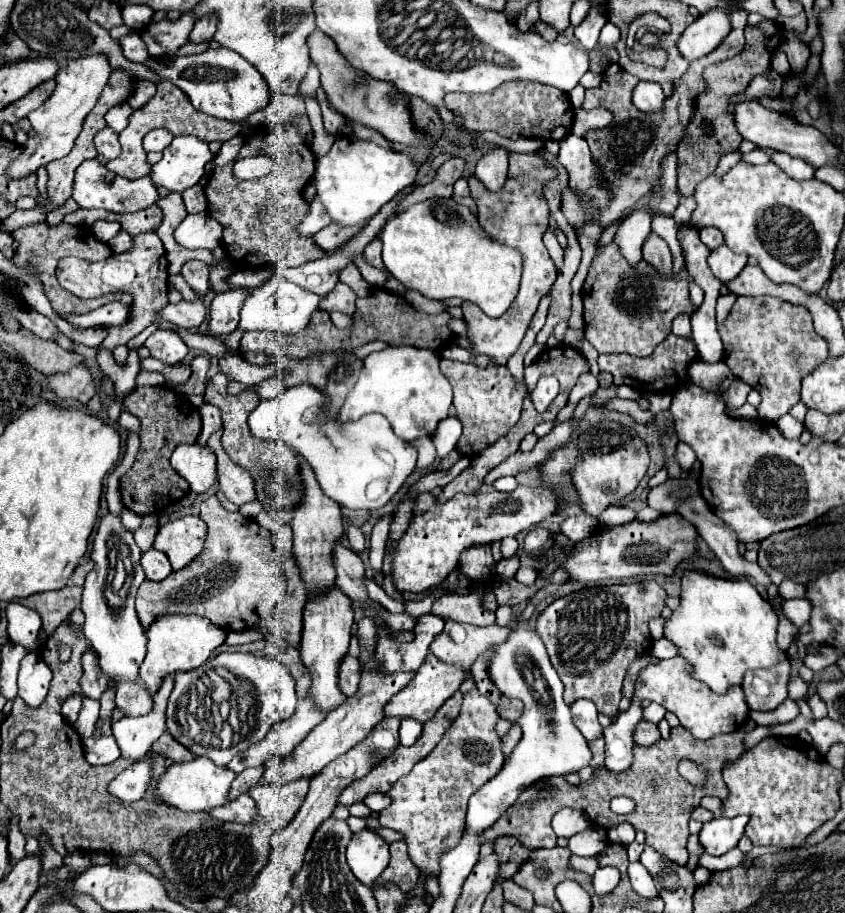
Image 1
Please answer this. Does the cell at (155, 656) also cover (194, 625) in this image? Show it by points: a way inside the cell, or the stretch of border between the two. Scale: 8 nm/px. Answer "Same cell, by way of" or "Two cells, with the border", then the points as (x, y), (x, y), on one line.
Same cell, by way of (174, 636)

